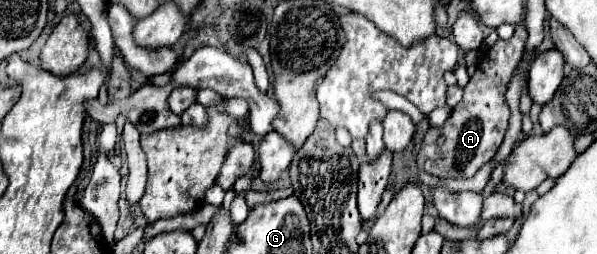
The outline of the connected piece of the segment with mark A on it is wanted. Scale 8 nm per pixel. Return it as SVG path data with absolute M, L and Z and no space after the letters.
M516 27L512 39L508 41L498 39L492 49L484 51L484 55L478 61L476 73L464 87L464 99L452 109L452 115L446 119L440 131L446 137L444 145L436 143L438 131L428 129L422 149L418 153L418 169L440 179L472 179L476 171L496 155L510 119L510 109L504 101L506 83L522 57L526 39L528 39L526 27Z

